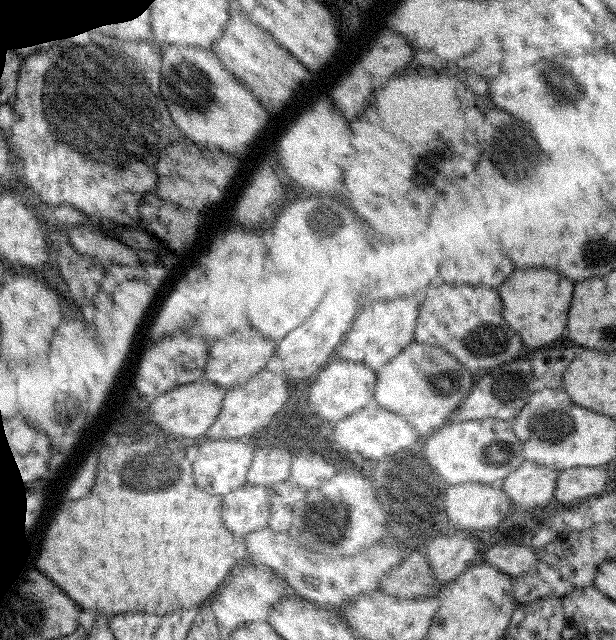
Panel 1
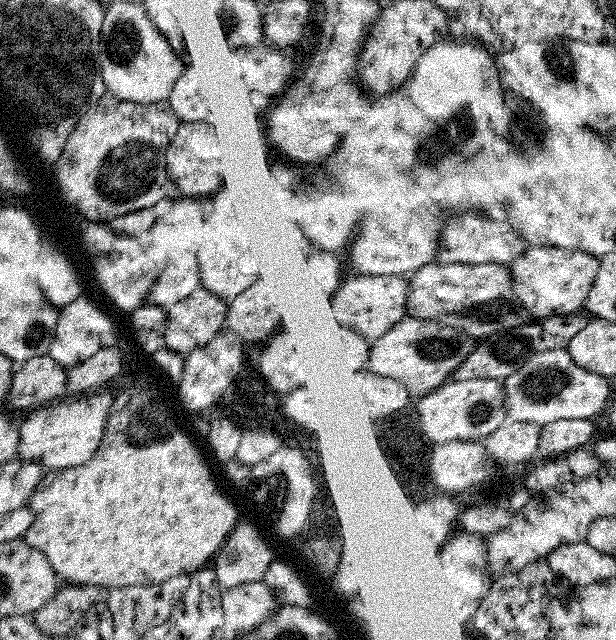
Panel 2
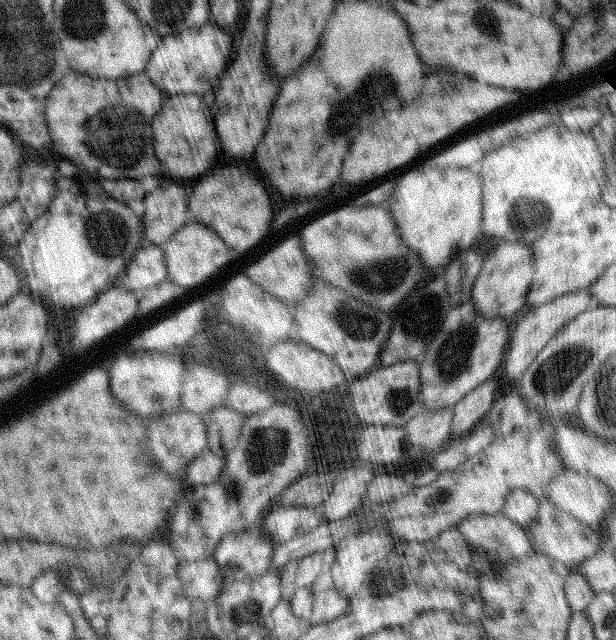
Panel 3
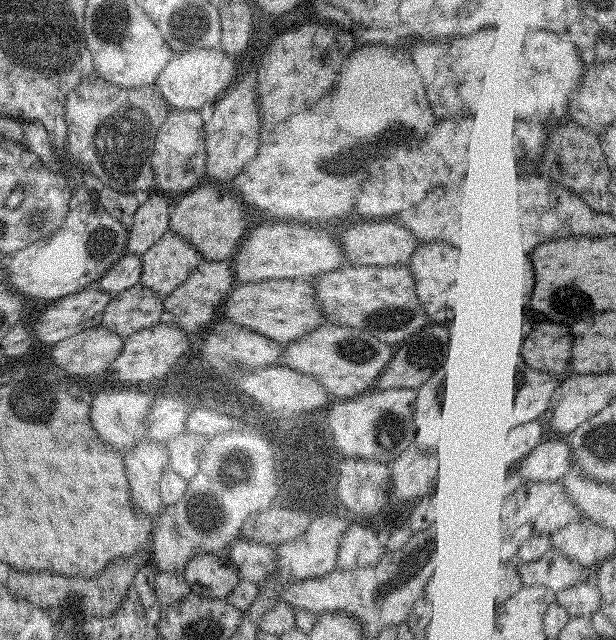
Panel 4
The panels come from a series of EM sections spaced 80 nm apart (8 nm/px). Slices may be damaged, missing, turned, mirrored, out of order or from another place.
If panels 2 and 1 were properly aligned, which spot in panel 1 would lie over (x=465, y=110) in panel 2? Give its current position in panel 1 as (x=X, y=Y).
(x=447, y=138)

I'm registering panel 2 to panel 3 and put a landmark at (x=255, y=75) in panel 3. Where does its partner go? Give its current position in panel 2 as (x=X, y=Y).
(x=320, y=98)

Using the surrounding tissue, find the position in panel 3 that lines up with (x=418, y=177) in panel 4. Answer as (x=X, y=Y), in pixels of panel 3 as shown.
(x=403, y=135)

